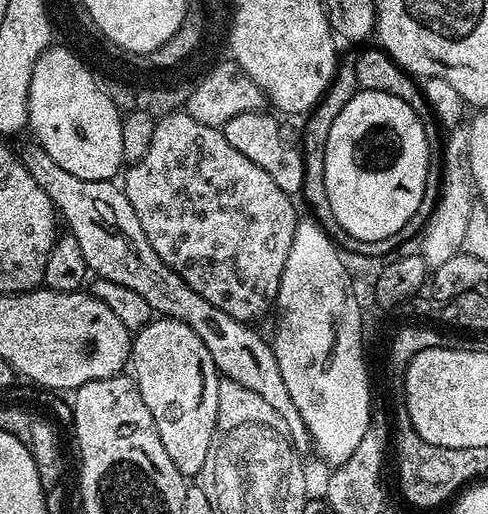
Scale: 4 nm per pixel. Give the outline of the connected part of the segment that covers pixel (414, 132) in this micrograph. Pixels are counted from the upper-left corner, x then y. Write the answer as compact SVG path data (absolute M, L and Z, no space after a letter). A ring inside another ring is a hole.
M358 91L349 99L347 106L339 110L331 126L331 134L327 134L327 154L323 166L327 202L341 231L351 234L355 242L363 244L386 240L391 238L391 234L401 232L411 214L419 210L419 202L423 202L428 165L429 143L425 137L425 124L415 110L411 110L403 98L382 92Z

